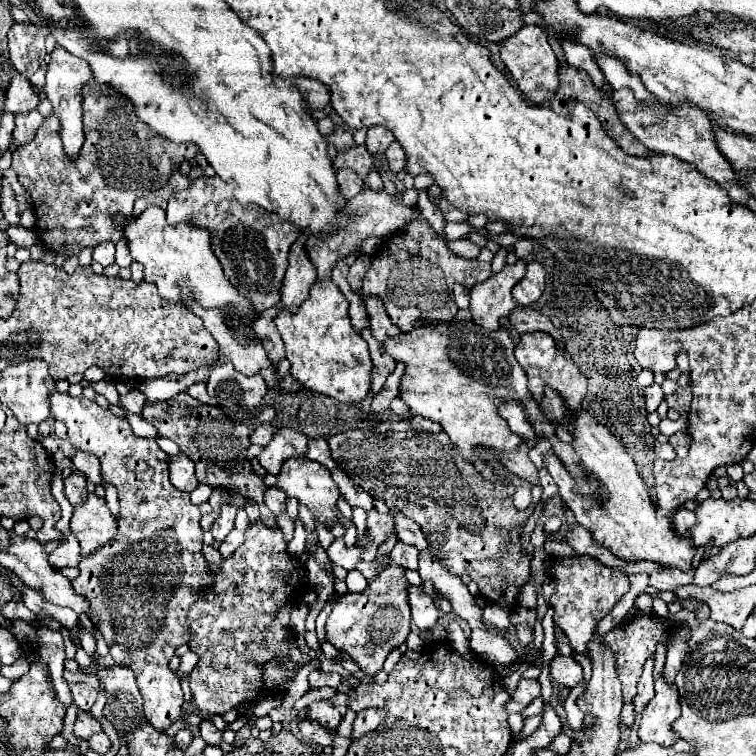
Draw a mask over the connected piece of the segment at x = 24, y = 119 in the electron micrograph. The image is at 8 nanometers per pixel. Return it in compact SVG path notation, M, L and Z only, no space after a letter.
M37 109L33 113L17 115L15 117L15 129L13 129L13 141L11 141L11 151L19 149L23 145L29 145L29 141L33 141L41 123L43 123L43 117Z

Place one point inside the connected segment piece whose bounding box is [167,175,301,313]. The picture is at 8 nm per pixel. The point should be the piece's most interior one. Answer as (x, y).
(252, 246)

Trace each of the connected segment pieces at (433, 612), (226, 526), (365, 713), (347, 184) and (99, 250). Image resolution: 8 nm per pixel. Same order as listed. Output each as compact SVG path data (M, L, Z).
M407 583L407 599L409 599L413 623L421 629L421 637L423 637L425 641L429 641L427 631L429 631L429 629L437 623L437 619L439 619L439 611L437 611L433 599L421 589L421 585L411 585L411 583Z
M223 505L223 507L221 507L221 513L219 513L219 517L217 517L217 521L213 523L213 529L211 529L213 537L215 537L219 543L225 541L225 537L227 537L229 531L233 529L235 513L237 513L237 509L235 509L233 505Z
M363 709L357 713L355 721L353 721L353 731L351 731L351 739L361 737L365 733L373 733L373 729L377 729L377 725L385 719L385 713L381 713L379 709Z
M341 169L337 171L337 179L339 179L339 187L341 187L341 195L345 199L353 199L355 195L359 195L359 191L363 189L363 179L353 173L351 169Z
M105 241L93 249L93 259L101 263L103 267L109 267L115 263L115 243Z

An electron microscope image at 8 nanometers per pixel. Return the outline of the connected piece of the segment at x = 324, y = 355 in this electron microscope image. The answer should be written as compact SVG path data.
M333 281L313 285L309 299L295 311L281 311L275 325L285 341L291 375L313 393L333 397L341 403L361 403L371 391L373 363L367 343L353 329L349 319L349 303Z

